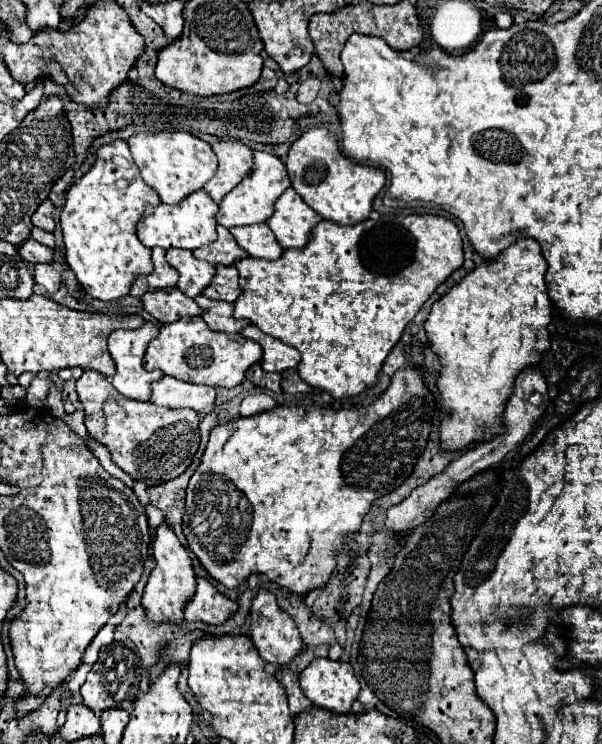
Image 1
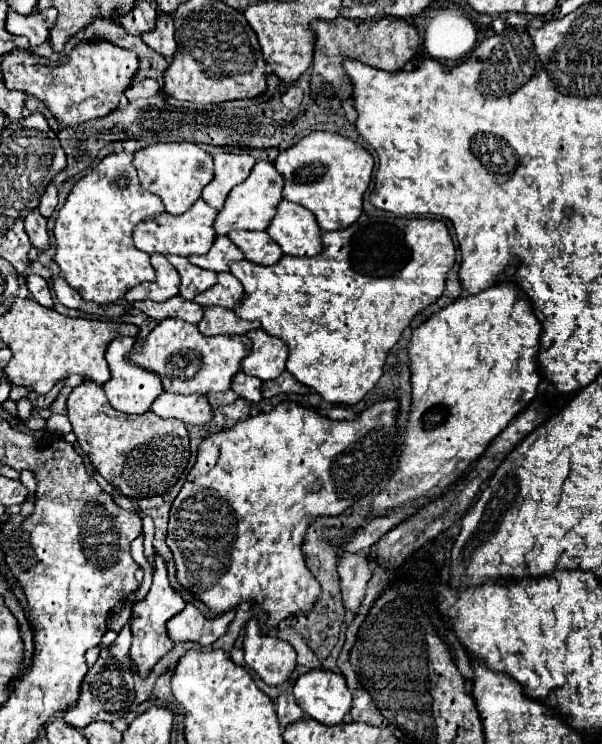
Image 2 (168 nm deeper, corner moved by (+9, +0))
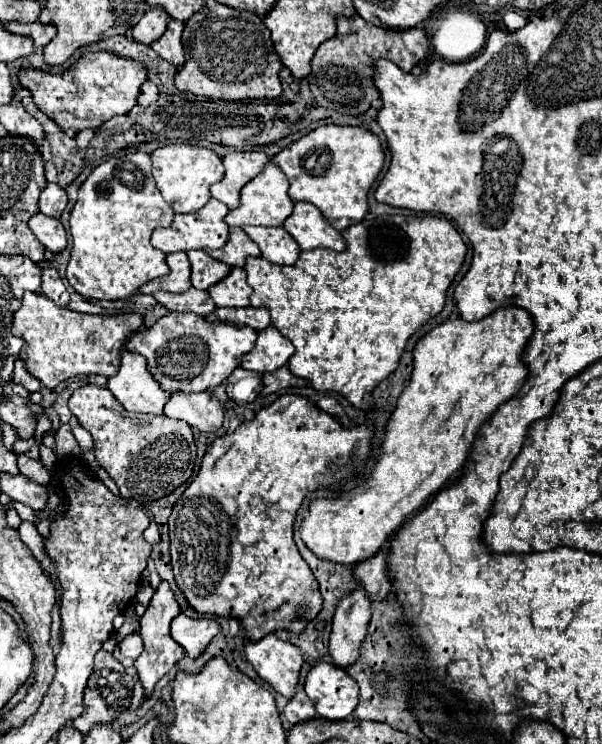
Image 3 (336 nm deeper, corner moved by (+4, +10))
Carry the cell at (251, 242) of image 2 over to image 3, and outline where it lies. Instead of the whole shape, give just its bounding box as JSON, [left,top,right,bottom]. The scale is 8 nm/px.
[245,227,301,265]

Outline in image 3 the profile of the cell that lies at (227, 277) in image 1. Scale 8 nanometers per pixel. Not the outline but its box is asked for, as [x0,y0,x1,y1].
[209,269,253,307]

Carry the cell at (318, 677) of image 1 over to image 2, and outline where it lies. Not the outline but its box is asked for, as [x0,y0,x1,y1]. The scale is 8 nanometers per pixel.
[294,669,352,725]

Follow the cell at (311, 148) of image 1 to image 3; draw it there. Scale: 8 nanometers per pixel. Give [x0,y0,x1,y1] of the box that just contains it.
[271,125,385,231]

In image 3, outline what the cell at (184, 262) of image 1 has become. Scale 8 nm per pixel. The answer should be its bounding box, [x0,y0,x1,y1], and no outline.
[187,251,231,291]

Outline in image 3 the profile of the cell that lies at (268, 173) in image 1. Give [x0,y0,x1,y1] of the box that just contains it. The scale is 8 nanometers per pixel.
[225,163,293,227]

